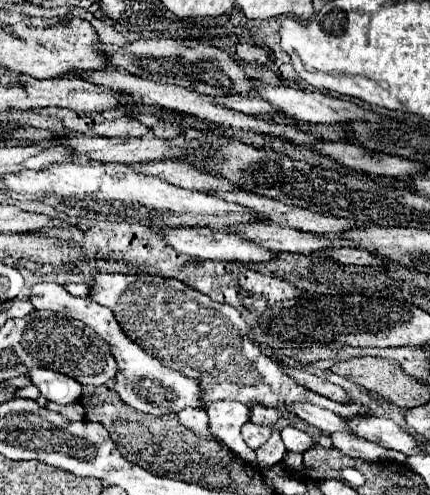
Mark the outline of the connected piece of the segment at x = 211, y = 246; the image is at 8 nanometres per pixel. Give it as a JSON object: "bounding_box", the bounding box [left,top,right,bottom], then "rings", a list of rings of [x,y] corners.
{"bounding_box":[163,229,275,263],"rings":[[[163,229],[165,241],[179,253],[213,259],[213,261],[241,261],[241,263],[267,263],[275,259],[273,251],[263,249],[263,245],[253,245],[237,233],[211,231],[211,229]]]}

